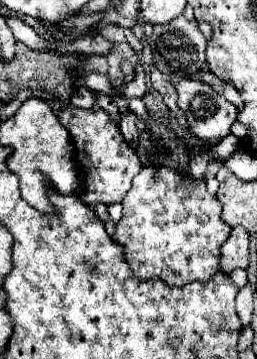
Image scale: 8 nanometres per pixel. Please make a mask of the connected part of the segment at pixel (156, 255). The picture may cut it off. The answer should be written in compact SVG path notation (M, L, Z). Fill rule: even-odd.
M146 165L132 179L122 207L124 215L116 223L112 239L124 245L126 261L140 281L158 277L170 287L182 287L192 281L206 283L218 273L220 245L232 229L222 221L222 207L216 195L206 191L204 179L194 179L166 165Z

